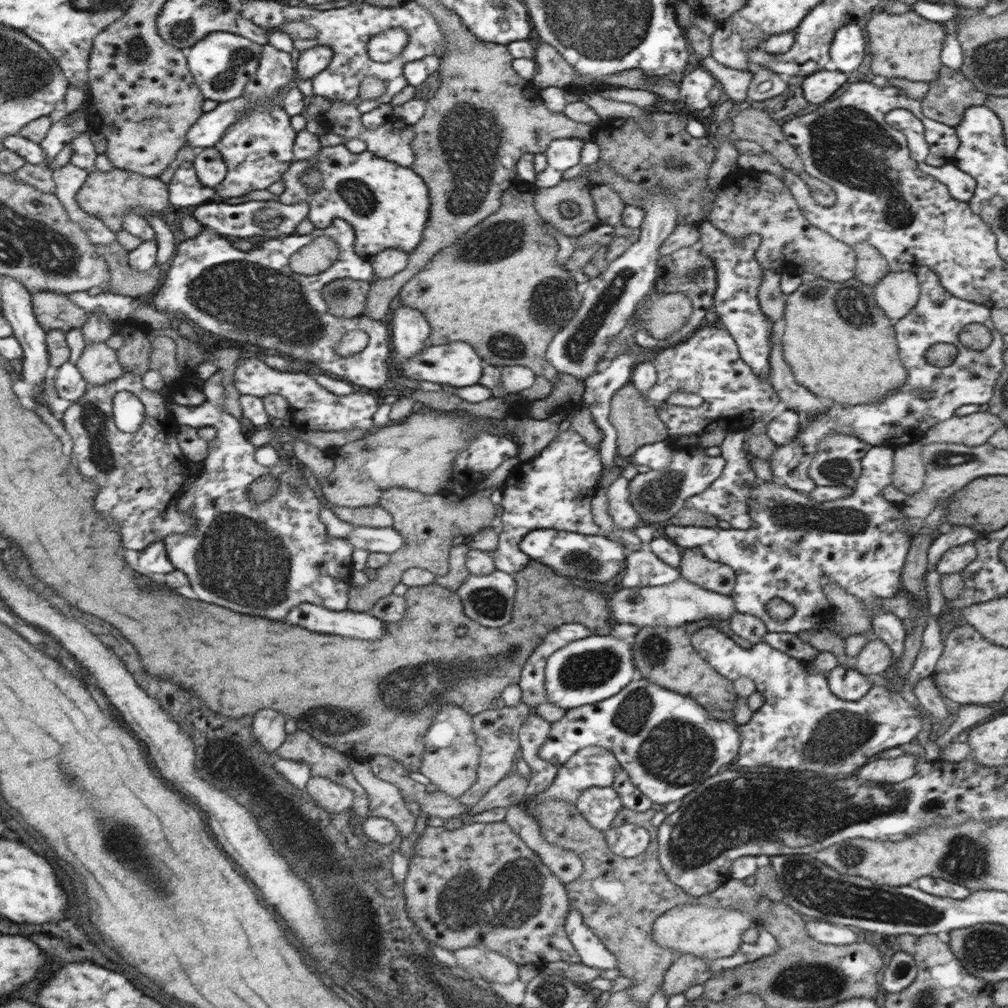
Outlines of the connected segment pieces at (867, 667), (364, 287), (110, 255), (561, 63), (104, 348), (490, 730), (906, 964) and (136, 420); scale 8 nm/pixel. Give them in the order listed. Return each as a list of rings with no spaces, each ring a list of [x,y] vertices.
[[[873,638],[857,655],[855,669],[863,675],[884,673],[893,662],[893,653],[882,640]]]
[[[348,277],[334,279],[323,290],[323,296],[329,306],[330,314],[344,316],[344,318],[364,315],[366,298],[371,283],[371,281],[357,281]]]
[[[117,240],[102,246],[100,254],[104,254],[106,262],[110,262],[110,274],[114,274],[114,294],[126,296],[149,296],[158,288],[161,276],[161,265],[156,262],[150,270],[138,272],[130,266],[128,250],[124,249]]]
[[[541,37],[535,50],[534,59],[538,71],[530,80],[533,88],[540,90],[556,86],[565,91],[570,90],[572,86],[577,86],[578,80],[582,79],[558,50],[541,40]]]
[[[105,341],[88,343],[76,365],[90,386],[106,385],[118,380],[125,372],[118,361],[116,349],[107,346]]]
[[[519,702],[515,706],[505,706],[500,709],[486,709],[473,715],[473,730],[478,735],[479,748],[481,750],[481,763],[477,768],[477,777],[472,787],[466,791],[459,799],[466,805],[474,805],[490,790],[496,786],[504,777],[515,770],[516,758],[520,753],[519,733],[522,724],[528,719],[528,714],[532,713],[531,707],[524,702]]]
[[[904,951],[893,954],[888,968],[884,972],[882,988],[888,993],[902,992],[910,986],[917,976],[915,960]]]
[[[121,391],[113,397],[113,415],[118,430],[134,434],[144,420],[145,406],[131,392]]]

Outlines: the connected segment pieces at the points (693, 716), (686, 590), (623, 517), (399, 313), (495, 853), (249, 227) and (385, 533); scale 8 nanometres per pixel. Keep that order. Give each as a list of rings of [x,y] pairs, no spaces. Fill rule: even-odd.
[[[637,677],[629,682],[618,694],[594,704],[568,709],[563,718],[552,724],[548,739],[538,750],[538,757],[556,766],[564,764],[578,750],[589,746],[604,747],[614,753],[621,768],[624,768],[634,786],[656,804],[668,804],[682,800],[697,786],[718,773],[724,764],[738,756],[741,737],[729,722],[711,718],[706,707],[692,697],[678,694],[673,690],[644,678]]]
[[[678,578],[665,586],[623,588],[609,597],[609,609],[615,623],[630,623],[639,628],[650,626],[680,627],[706,618],[716,618],[721,623],[735,614],[731,596],[714,593],[689,580]]]
[[[618,475],[618,478],[608,487],[608,513],[613,522],[620,528],[635,529],[639,521],[638,512],[630,502],[630,481]]]
[[[395,303],[389,318],[392,321],[392,348],[402,358],[408,360],[430,345],[430,325],[419,310]]]
[[[505,820],[464,824],[454,830],[428,827],[416,840],[414,857],[409,865],[403,888],[404,908],[421,938],[426,935],[430,944],[452,951],[486,945],[486,949],[498,951],[518,964],[536,964],[538,961],[546,964],[559,960],[581,962],[564,930],[566,914],[572,908],[565,884]]]
[[[276,199],[270,201],[248,201],[242,204],[226,204],[222,200],[213,200],[196,206],[193,217],[205,228],[217,231],[219,235],[231,239],[246,239],[257,241],[259,239],[281,238],[294,234],[297,226],[308,218],[310,206],[306,202],[284,204]]]
[[[354,526],[348,536],[352,548],[360,547],[371,553],[384,553],[386,555],[400,550],[404,546],[404,537],[394,527],[372,528],[370,526]]]

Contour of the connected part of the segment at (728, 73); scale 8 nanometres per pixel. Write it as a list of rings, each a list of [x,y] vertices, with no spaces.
[[[705,57],[696,60],[697,64],[713,75],[716,81],[723,86],[724,94],[738,104],[748,100],[749,84],[754,76],[754,71],[734,70],[723,66],[714,57]]]

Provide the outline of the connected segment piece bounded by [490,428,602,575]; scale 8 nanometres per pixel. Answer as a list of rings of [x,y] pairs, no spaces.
[[[573,429],[562,430],[558,436],[530,461],[520,462],[501,488],[502,528],[496,550],[490,551],[496,569],[508,574],[520,573],[530,558],[520,550],[522,538],[536,529],[556,529],[583,535],[596,535],[600,527],[594,523],[590,501],[596,494],[602,475],[599,450],[587,444]]]

